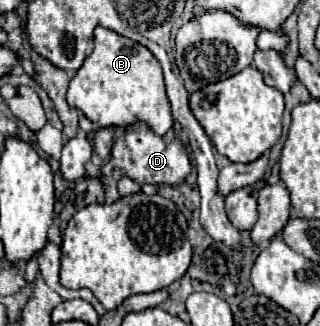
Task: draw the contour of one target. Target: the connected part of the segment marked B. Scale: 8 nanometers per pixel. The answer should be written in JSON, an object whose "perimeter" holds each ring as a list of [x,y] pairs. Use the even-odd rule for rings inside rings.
{"perimeter":[[[105,27],[95,29],[95,49],[71,79],[67,103],[83,111],[97,127],[129,127],[135,121],[145,121],[157,135],[165,135],[173,127],[163,71],[155,55],[147,47]]]}

